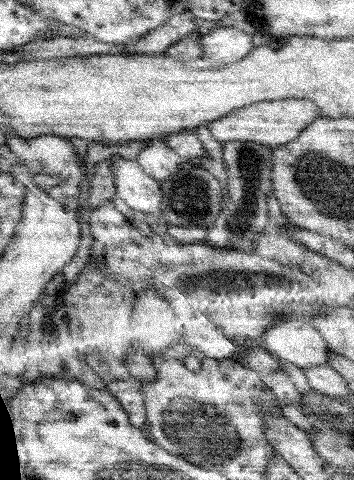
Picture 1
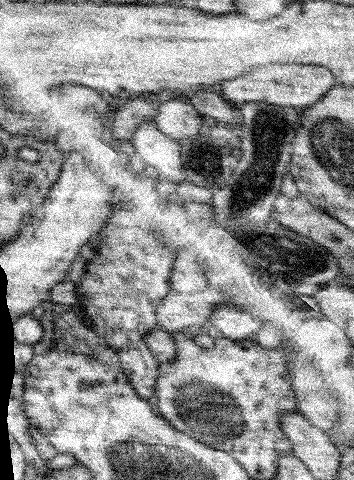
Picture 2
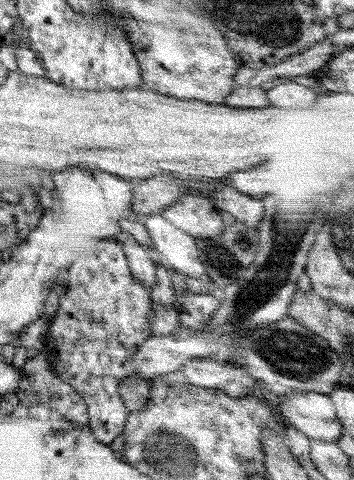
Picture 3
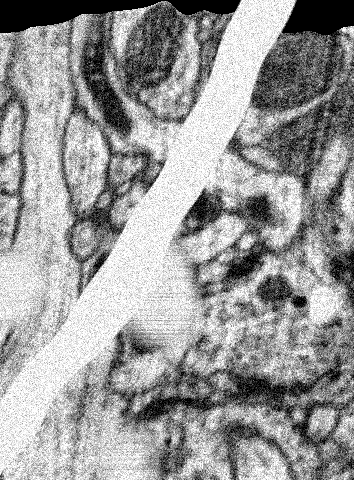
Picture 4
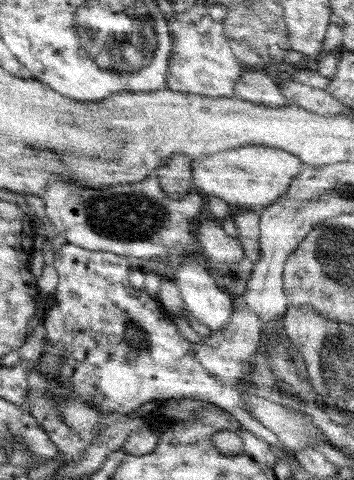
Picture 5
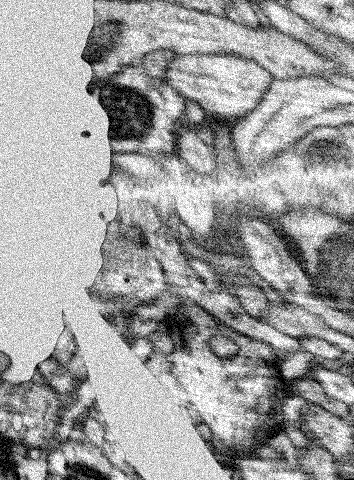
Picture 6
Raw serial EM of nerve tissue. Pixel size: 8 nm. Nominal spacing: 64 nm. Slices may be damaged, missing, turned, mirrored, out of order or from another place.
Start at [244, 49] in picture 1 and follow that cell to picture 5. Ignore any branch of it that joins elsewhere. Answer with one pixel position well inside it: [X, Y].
[314, 99]

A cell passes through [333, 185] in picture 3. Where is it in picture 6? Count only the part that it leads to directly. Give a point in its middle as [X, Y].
[222, 85]

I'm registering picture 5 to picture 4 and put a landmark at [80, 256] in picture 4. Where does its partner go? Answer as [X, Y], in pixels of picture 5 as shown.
[155, 181]

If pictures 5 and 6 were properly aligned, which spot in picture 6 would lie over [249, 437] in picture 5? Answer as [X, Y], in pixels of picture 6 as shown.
[243, 338]

